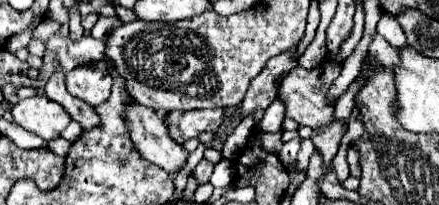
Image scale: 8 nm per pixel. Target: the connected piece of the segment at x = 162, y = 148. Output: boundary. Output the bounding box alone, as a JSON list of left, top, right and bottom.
[124,104,188,176]

